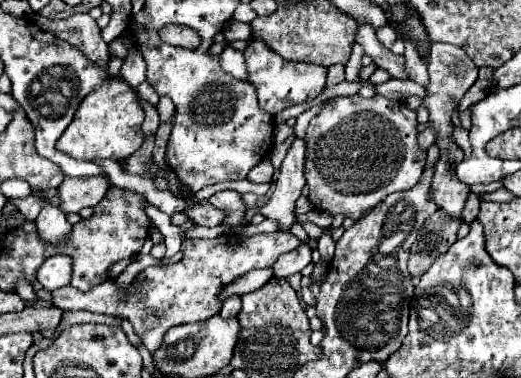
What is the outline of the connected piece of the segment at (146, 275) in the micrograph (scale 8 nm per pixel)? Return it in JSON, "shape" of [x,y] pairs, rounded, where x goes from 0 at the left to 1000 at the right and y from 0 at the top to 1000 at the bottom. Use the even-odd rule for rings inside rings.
{"shape":[[[497,616],[486,627],[424,622],[413,632],[359,632],[351,643],[351,690],[336,701],[282,706],[244,759],[225,759],[221,743],[198,743],[190,759],[159,775],[144,759],[117,759],[102,770],[102,807],[148,823],[167,817],[244,844],[274,913],[294,934],[313,913],[324,865],[370,849],[393,849],[424,823],[420,780],[455,733],[486,712],[524,706],[539,669],[562,664],[578,638],[559,616]]]}

